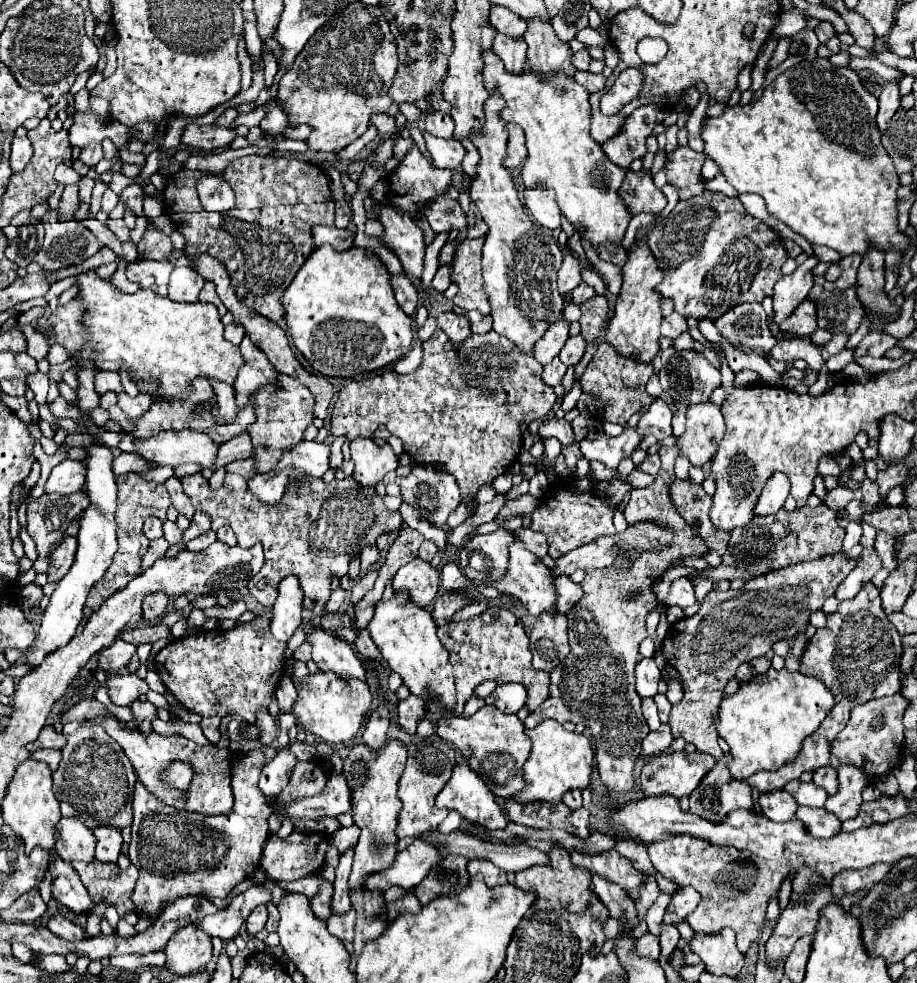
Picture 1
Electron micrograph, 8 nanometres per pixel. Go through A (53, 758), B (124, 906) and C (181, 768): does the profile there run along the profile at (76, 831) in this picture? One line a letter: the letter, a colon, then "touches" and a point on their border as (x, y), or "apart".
A: apart
B: touches (83, 861)
C: apart

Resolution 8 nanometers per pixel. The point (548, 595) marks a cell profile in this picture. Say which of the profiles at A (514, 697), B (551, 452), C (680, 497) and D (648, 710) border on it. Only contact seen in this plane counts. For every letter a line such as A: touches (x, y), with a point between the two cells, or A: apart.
A: apart
B: apart
C: apart
D: apart

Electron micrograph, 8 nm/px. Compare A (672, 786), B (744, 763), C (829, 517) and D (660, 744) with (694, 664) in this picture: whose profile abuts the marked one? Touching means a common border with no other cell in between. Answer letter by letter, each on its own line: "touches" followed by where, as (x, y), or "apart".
A: touches (707, 753)
B: touches (715, 719)
C: touches (796, 564)
D: touches (670, 729)

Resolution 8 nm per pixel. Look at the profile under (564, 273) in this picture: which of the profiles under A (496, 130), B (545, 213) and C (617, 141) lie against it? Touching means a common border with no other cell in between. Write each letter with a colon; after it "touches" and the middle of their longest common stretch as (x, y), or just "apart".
A: touches (556, 276)
B: apart
C: apart

